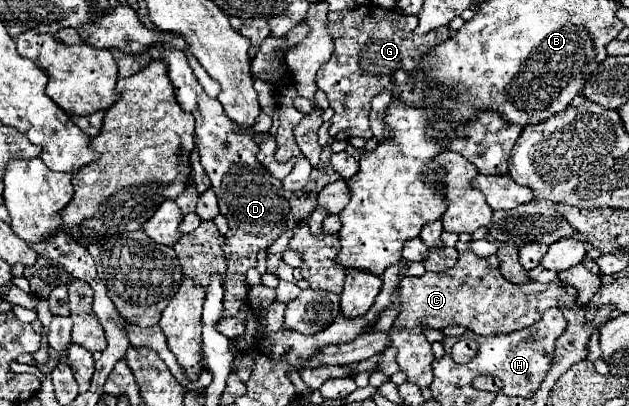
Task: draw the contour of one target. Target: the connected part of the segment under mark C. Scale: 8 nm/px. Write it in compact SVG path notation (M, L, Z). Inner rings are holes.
M458 241L455 248L459 252L457 266L443 274L425 272L419 278L405 276L399 286L401 296L401 314L393 324L391 342L399 350L397 362L407 380L419 388L427 388L433 380L431 364L435 360L431 344L427 342L421 324L441 330L445 326L465 326L481 336L491 336L497 332L515 332L525 326L533 326L541 312L551 306L575 306L577 290L571 284L563 282L529 282L529 284L511 284L505 282L499 268L491 268L485 258L479 258L469 243Z

